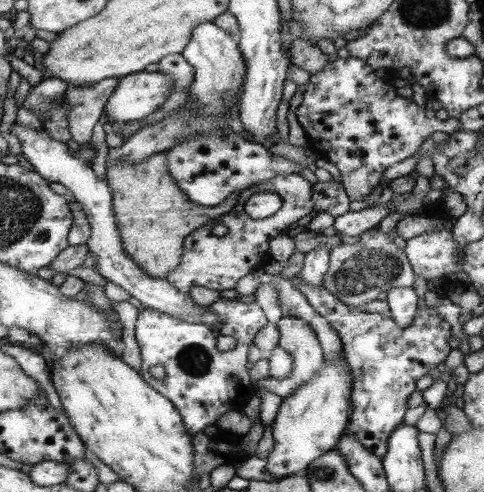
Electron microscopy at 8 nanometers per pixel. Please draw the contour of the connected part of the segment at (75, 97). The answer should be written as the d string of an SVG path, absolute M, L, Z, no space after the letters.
M104 78L92 86L70 86L67 89L70 136L81 146L91 140L94 126L103 115L104 107L120 79Z

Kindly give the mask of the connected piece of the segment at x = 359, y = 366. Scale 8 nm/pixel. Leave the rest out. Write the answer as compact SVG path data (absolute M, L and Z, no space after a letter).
M298 275L290 278L290 282L341 338L343 354L355 376L350 396L352 414L349 415L349 432L355 434L355 439L362 446L382 458L387 453L389 434L404 423L407 400L417 390L416 381L448 358L451 351L448 345L450 323L440 319L434 309L426 306L424 311L415 315L411 326L400 328L393 318L346 306L322 285L309 285Z

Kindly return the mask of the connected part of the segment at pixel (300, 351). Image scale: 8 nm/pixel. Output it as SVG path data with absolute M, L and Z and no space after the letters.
M283 315L277 322L277 327L281 333L280 346L292 355L294 368L288 378L280 381L261 379L259 385L264 391L270 391L284 399L288 398L290 394L294 394L294 390L298 390L306 381L312 380L318 374L318 371L321 370L326 358L324 357L324 348L318 338L318 332L314 330L313 326L306 319Z

